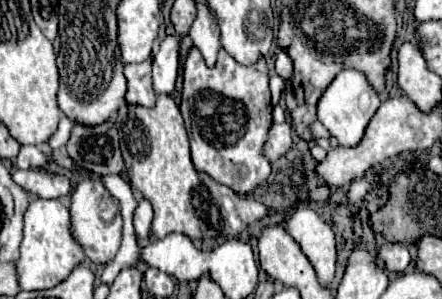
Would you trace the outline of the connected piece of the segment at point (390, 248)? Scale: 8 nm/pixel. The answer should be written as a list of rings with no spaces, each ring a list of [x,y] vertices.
[[[391,242],[383,244],[379,248],[379,258],[389,272],[403,272],[411,264],[409,248],[403,244],[391,244]]]

